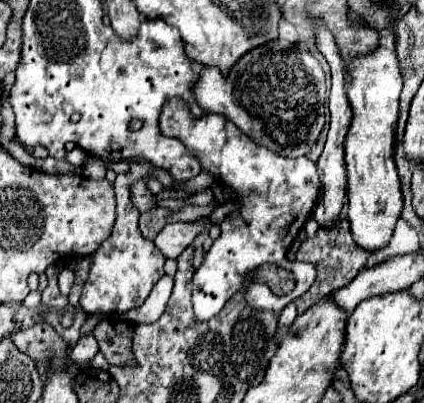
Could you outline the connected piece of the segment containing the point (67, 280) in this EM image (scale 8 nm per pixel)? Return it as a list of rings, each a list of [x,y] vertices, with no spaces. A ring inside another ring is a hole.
[[[62,269],[60,275],[58,275],[58,287],[60,287],[60,293],[68,297],[70,291],[72,291],[72,287],[74,287],[74,283],[76,283],[74,271],[72,271],[72,269]]]

